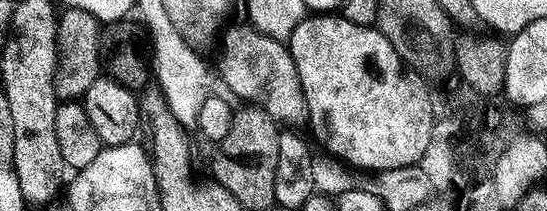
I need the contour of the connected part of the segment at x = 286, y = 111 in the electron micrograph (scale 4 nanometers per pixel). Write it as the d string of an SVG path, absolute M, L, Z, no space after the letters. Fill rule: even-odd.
M243 23L236 29L230 30L222 43L222 79L220 81L227 85L242 103L249 103L251 106L262 109L267 116L282 127L305 126L308 121L306 111L306 100L304 99L304 87L300 83L300 75L296 71L296 63L292 59L289 48L281 40L275 37L268 37L260 30L255 29L249 23Z

